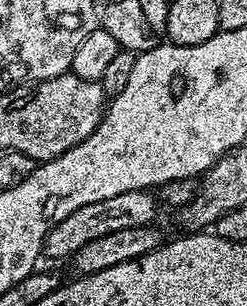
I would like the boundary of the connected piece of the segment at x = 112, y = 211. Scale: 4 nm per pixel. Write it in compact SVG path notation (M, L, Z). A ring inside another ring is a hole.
M148 190L122 192L122 196L110 196L110 200L98 200L98 204L86 204L78 208L78 212L70 212L66 220L62 220L50 231L44 241L43 257L71 259L82 248L82 244L90 244L90 240L98 240L98 236L106 236L109 232L118 232L122 228L138 228L155 223L158 203L155 193Z

